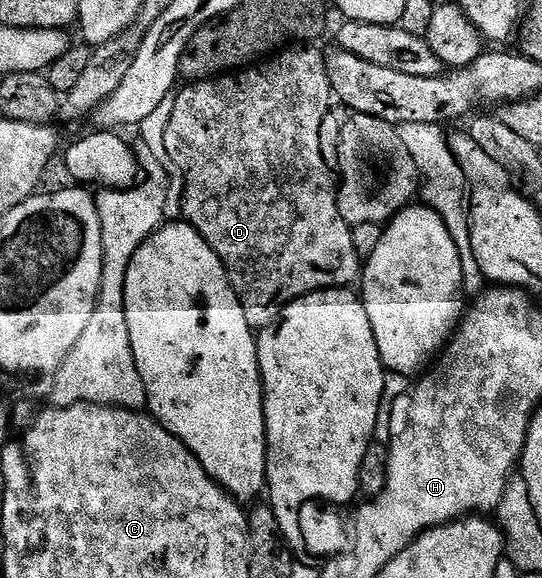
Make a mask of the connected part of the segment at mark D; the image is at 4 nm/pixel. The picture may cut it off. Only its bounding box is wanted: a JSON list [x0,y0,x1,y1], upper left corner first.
[160,46,364,330]

